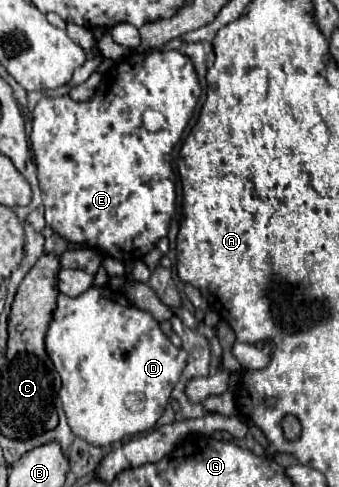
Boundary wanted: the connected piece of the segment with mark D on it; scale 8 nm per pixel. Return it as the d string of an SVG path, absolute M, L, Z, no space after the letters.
M92 287L74 299L58 295L58 305L46 333L46 353L62 377L60 399L72 433L100 447L152 429L162 417L188 361L188 353L170 343L150 313L134 307L122 291L114 291L112 287Z

